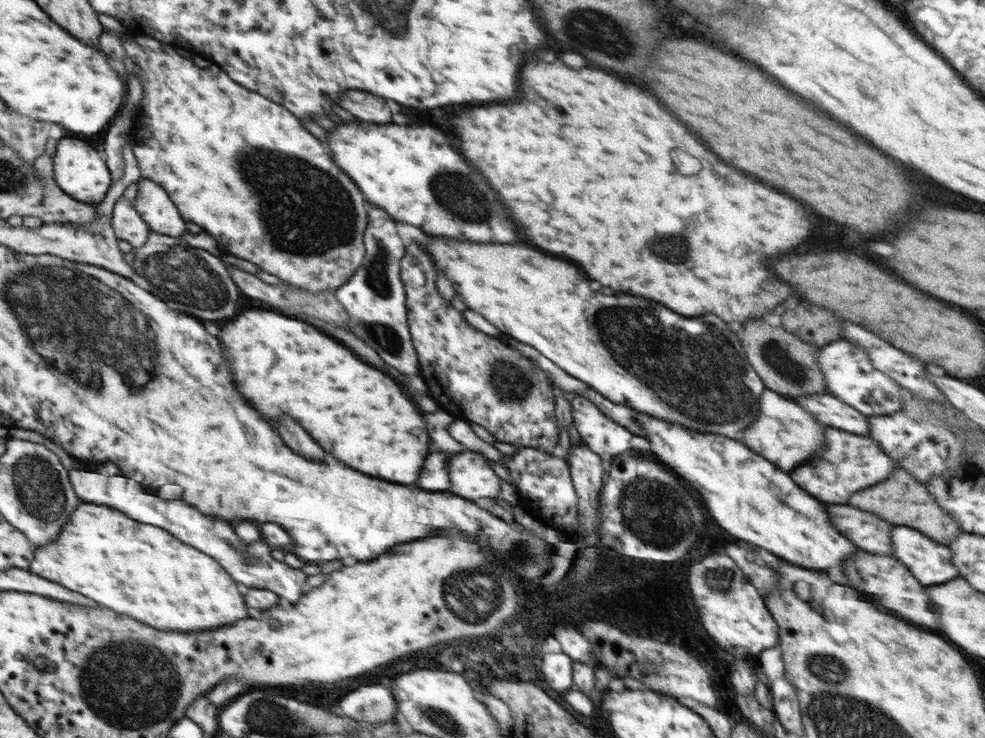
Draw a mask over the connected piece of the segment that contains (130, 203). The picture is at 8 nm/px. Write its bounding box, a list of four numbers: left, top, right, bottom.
[114,197,153,250]

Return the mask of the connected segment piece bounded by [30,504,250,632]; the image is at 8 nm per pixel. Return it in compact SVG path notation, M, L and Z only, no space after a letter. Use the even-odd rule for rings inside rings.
M82 504L82 510L74 514L70 526L66 526L63 534L66 534L66 538L60 534L58 540L50 546L36 548L36 556L30 569L34 574L52 582L60 582L70 590L94 598L102 606L108 606L120 614L128 614L130 608L132 618L146 622L158 630L178 632L216 630L250 618L250 610L240 584L230 576L230 572L224 570L224 566L210 554L184 544L180 538L160 526L138 522L110 506Z

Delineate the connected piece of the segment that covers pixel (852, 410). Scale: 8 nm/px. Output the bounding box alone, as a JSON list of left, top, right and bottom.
[794,392,870,435]

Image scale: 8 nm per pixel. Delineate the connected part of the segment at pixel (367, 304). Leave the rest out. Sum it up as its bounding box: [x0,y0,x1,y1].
[338,210,418,374]

